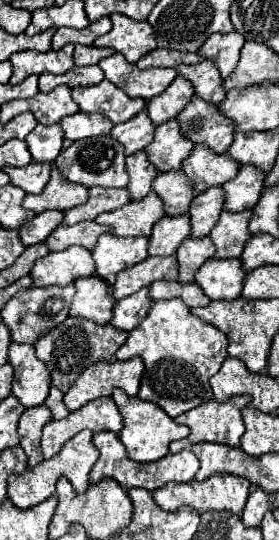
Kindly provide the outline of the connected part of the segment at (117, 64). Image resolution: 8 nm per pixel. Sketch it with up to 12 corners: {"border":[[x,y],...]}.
{"border":[[121,53],[101,59],[105,79],[129,97],[151,99],[175,69],[143,71]]}

